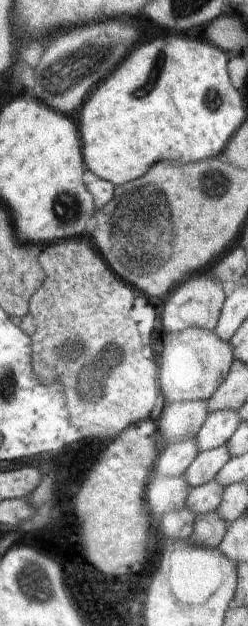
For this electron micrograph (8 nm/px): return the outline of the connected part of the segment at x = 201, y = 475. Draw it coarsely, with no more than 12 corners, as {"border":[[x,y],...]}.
{"border":[[227,444],[198,453],[183,477],[190,488],[209,483],[230,459]]}

